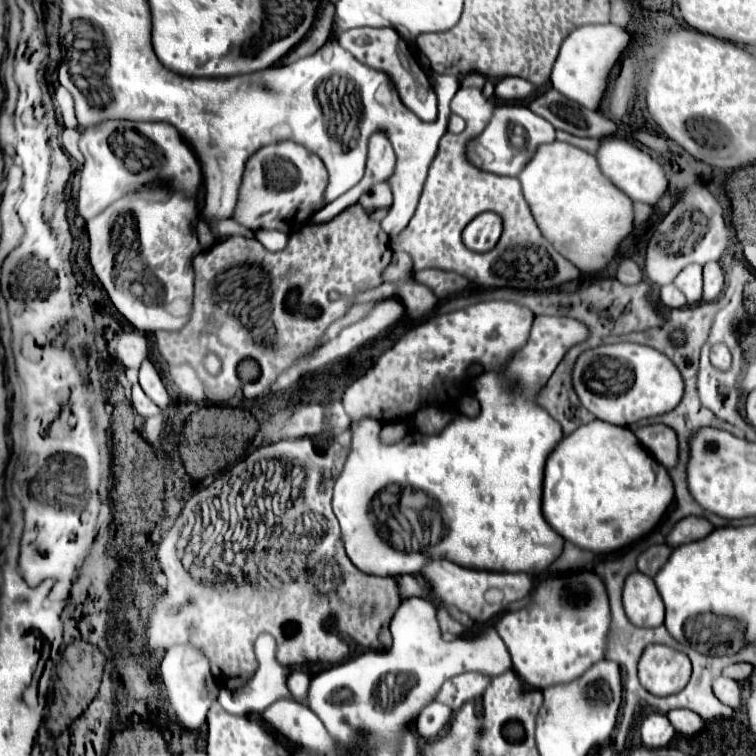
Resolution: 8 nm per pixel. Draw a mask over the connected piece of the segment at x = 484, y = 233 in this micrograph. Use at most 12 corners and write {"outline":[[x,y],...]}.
{"outline":[[494,211],[476,215],[464,229],[472,251],[490,251],[502,235]]}

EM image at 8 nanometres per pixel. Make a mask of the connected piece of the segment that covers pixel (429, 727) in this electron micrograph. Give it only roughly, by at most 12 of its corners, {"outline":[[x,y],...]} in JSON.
{"outline":[[432,701],[416,719],[416,731],[426,741],[448,723],[450,707]]}

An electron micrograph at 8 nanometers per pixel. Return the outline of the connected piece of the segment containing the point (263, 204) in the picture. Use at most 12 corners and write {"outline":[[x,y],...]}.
{"outline":[[290,141],[246,161],[232,219],[250,231],[304,227],[328,171]]}

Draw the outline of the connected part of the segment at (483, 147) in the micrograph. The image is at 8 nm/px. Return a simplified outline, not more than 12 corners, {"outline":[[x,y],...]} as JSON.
{"outline":[[498,105],[468,143],[482,171],[518,175],[556,129],[524,105]]}

